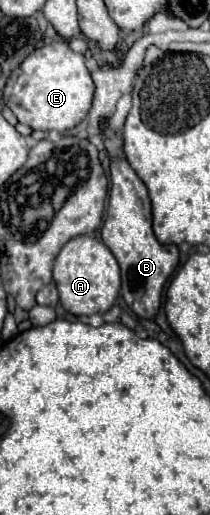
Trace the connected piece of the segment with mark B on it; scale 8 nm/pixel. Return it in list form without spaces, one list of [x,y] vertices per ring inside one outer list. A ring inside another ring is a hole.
[[[112,162],[112,190],[108,200],[108,216],[102,226],[102,240],[116,256],[122,270],[122,296],[128,308],[144,320],[156,318],[166,280],[178,264],[178,246],[160,244],[152,232],[152,208],[144,182],[128,166],[128,162]]]

